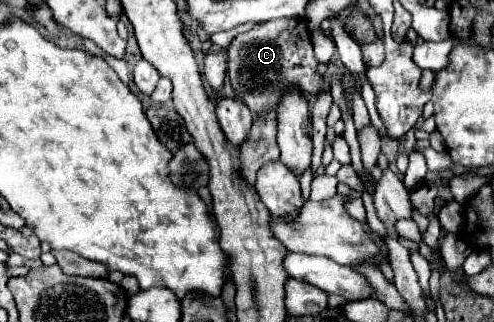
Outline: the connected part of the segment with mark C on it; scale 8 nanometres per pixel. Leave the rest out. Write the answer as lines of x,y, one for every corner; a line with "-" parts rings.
279,18
255,24
249,32
233,38
227,48
227,78
235,98
245,102
253,116
265,116
277,110
283,92
297,86
305,96
317,96
323,90
325,76
317,72
319,60
313,54
309,28
303,18

